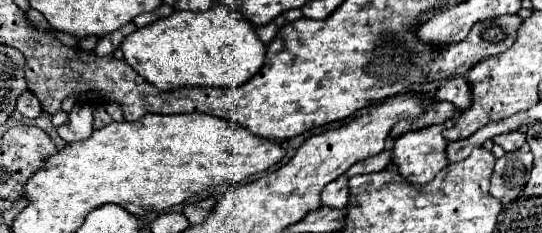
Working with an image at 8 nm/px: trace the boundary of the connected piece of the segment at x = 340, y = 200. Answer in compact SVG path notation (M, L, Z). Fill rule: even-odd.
M340 176L334 182L330 182L322 190L320 200L322 200L322 206L342 210L348 204L348 178L346 176Z

